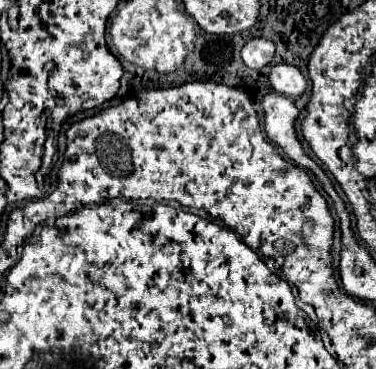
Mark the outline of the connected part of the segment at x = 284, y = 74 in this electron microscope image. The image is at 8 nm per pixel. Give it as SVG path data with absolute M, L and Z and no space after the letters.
M291 63L273 65L269 71L269 83L277 93L287 95L287 97L301 95L307 87L307 81L305 81L303 73L299 71L299 67L295 67Z

